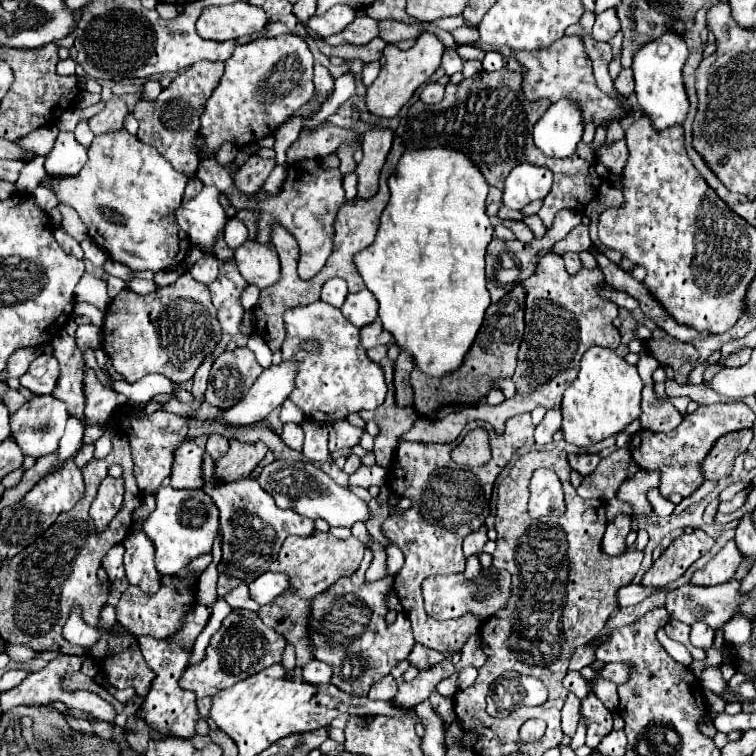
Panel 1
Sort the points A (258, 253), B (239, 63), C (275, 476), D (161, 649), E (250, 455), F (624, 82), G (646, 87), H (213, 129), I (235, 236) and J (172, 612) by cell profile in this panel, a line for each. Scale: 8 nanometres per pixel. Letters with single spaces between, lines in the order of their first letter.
A
B H
C
D
E
F
G
I
J

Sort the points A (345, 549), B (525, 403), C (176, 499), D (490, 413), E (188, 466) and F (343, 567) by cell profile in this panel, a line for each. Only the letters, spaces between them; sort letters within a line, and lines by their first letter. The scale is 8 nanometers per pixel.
A F
B D
C
E

